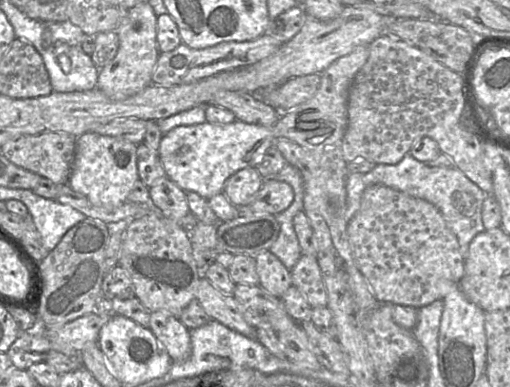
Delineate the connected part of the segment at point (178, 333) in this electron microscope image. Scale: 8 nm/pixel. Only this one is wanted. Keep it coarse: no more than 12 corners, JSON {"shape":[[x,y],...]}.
{"shape":[[152,311],[148,328],[173,362],[190,356],[190,329]]}

